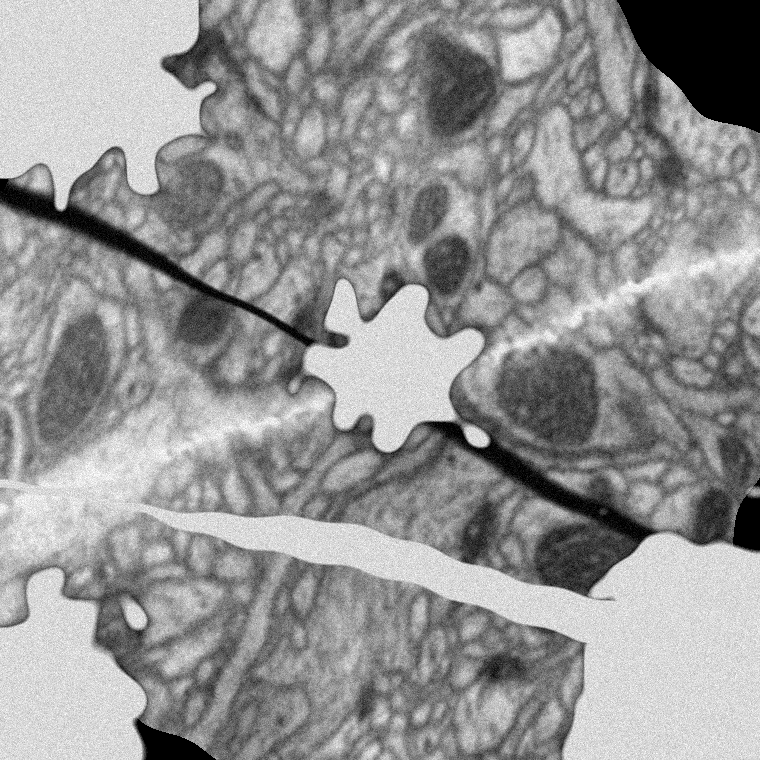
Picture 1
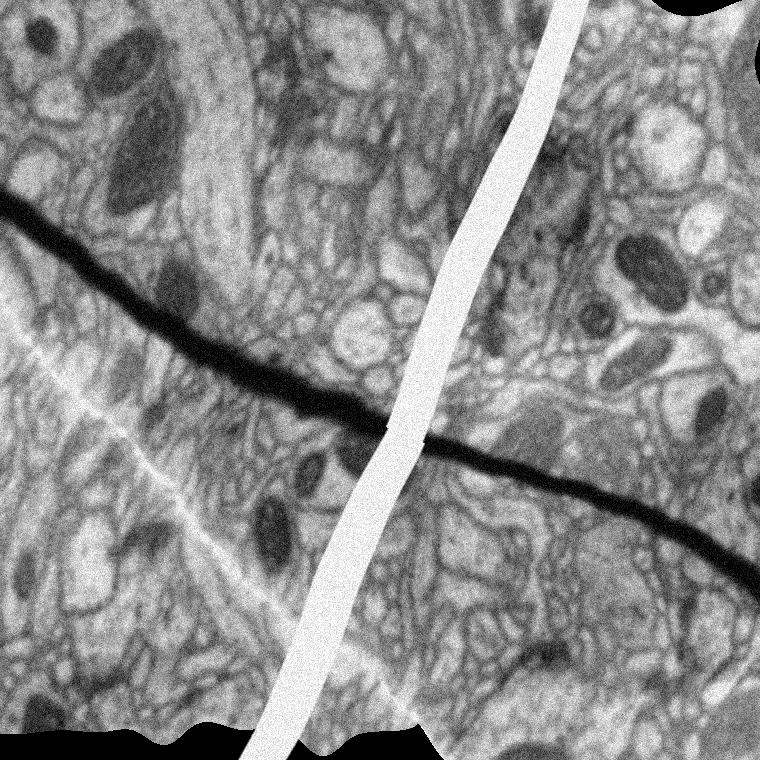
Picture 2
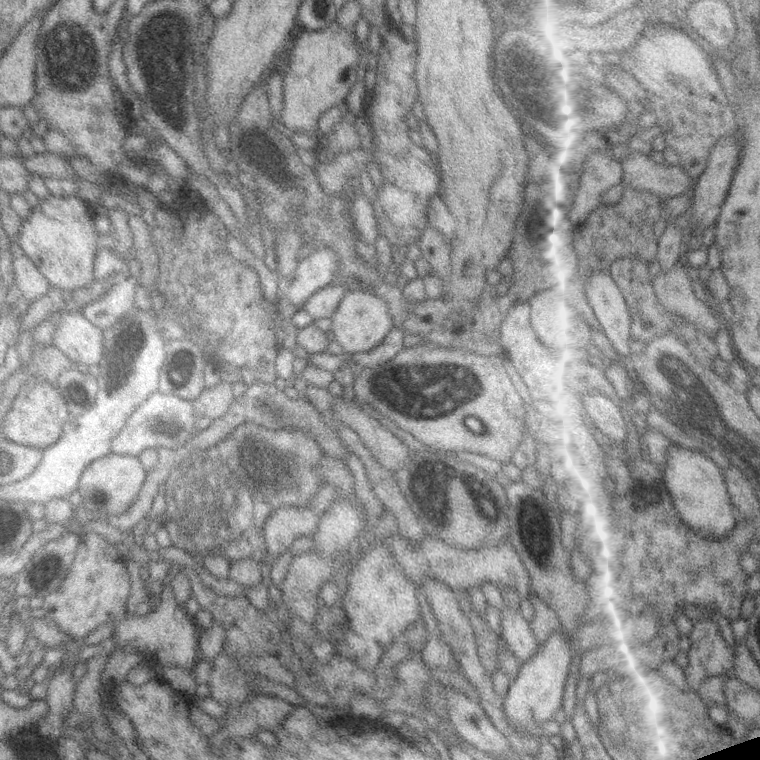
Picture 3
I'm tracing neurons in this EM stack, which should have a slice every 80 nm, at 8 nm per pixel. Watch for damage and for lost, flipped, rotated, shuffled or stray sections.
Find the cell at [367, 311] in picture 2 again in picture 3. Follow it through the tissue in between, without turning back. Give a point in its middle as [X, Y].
[360, 323]

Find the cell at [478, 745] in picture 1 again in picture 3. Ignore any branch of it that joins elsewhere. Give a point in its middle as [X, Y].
[57, 240]

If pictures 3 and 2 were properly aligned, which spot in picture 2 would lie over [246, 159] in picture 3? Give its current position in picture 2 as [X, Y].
[449, 115]

